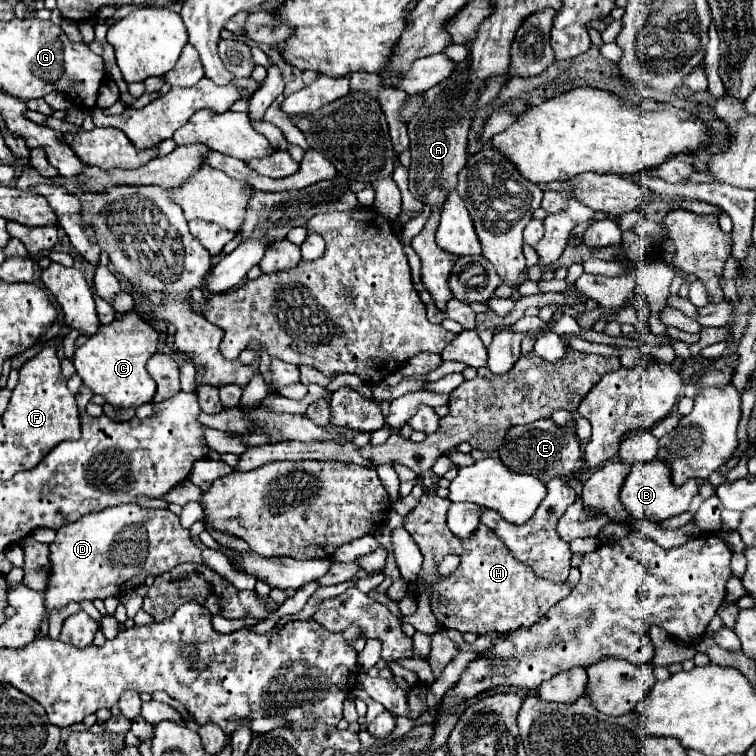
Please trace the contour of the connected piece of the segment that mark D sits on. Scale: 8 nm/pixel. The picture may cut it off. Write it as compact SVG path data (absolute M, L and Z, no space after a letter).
M121 503L107 507L99 513L83 515L75 523L67 523L57 531L55 541L51 547L51 587L47 587L45 603L47 609L63 607L71 601L83 601L83 599L105 599L107 595L125 595L129 589L139 587L145 583L147 575L161 575L165 571L171 571L175 565L191 561L199 563L201 551L193 545L189 531L181 527L179 517L173 515L169 509L145 509L133 503Z

